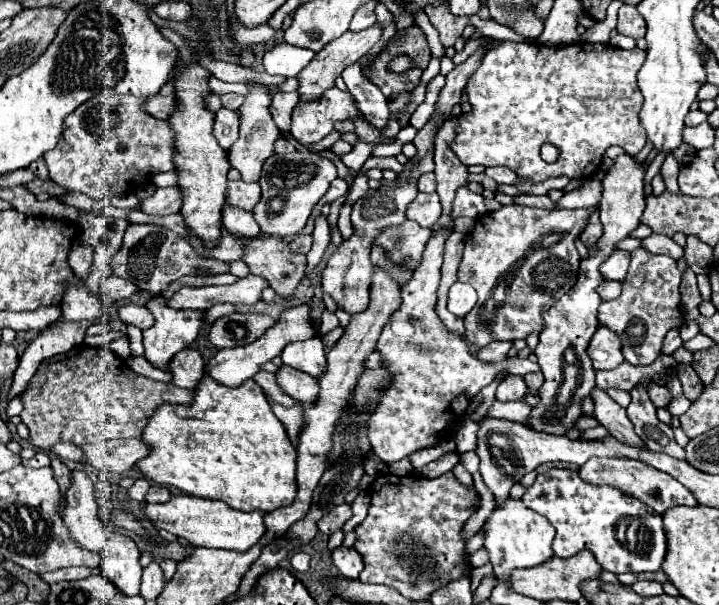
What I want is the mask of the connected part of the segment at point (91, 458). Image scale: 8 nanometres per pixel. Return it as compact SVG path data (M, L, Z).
M141 437L113 439L113 441L83 447L83 451L87 455L89 465L109 473L125 473L133 469L137 461L141 461L151 453L149 445Z

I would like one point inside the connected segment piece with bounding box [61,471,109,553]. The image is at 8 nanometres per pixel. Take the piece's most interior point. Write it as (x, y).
(81, 516)

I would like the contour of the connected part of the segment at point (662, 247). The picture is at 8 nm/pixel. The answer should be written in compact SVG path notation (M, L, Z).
M649 235L647 239L641 241L641 247L653 255L669 255L673 259L681 259L683 257L683 247L679 247L673 239L665 237L665 235Z

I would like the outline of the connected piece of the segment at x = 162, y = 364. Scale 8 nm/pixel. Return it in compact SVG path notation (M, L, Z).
M163 297L151 299L147 309L153 313L155 325L143 331L145 359L163 371L169 371L173 355L189 347L197 337L203 323L203 311L173 311L165 307Z

